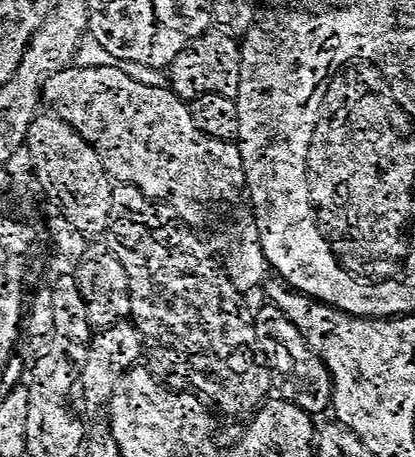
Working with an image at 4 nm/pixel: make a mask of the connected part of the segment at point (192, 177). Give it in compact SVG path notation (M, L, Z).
M72 66L63 72L53 74L53 78L49 78L45 82L41 100L46 107L47 104L51 107L48 109L50 109L54 115L58 116L64 123L71 125L71 128L78 136L85 138L85 142L93 145L112 181L118 182L123 186L130 186L136 193L144 192L144 194L147 195L144 197L146 197L148 201L158 202L160 205L168 204L168 206L176 212L172 213L192 230L199 230L199 227L201 227L203 223L211 224L214 220L221 219L242 196L244 199L245 193L247 192L247 172L243 169L243 159L241 158L241 150L239 149L238 143L230 140L214 140L205 134L201 134L201 130L197 130L197 126L193 122L190 107L188 107L184 101L180 100L179 97L171 91L170 87L154 88L153 86L141 86L141 82L133 82L131 76L126 76L126 74L123 73L122 67L76 68Z

